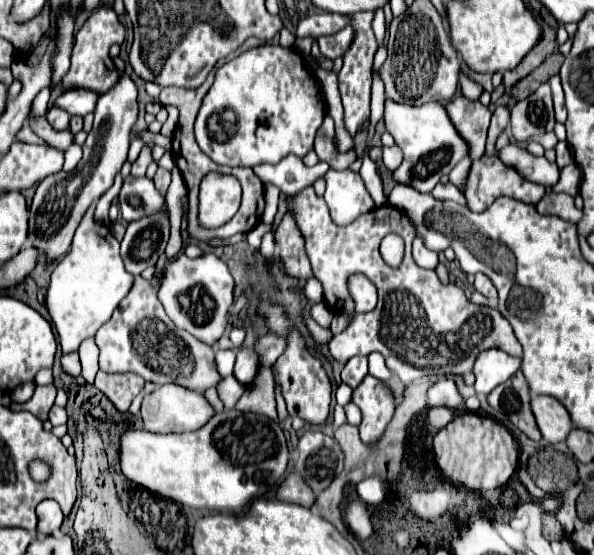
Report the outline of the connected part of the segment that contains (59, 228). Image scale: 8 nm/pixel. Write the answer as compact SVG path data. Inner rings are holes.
M123 74L121 80L105 94L99 96L95 108L95 124L83 144L83 160L73 172L57 172L51 178L45 178L33 196L29 208L29 244L37 246L47 258L61 258L73 240L73 234L83 220L89 204L99 200L119 174L123 162L127 160L127 150L131 142L131 132L137 122L137 88L135 82Z

